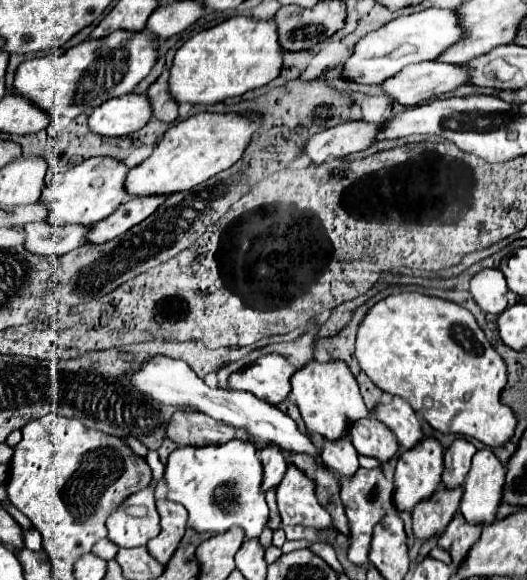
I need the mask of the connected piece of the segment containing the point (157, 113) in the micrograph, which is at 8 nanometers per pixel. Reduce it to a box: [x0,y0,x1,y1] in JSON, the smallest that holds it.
[147,71,177,123]

